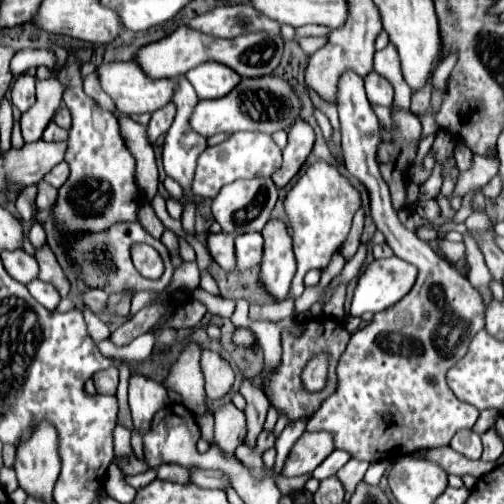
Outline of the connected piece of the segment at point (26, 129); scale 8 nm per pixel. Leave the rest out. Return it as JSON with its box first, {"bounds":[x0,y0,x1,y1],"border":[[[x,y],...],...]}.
{"bounds":[21,76,65,142],"border":[[[53,76],[37,80],[37,102],[21,116],[21,132],[25,142],[35,142],[41,138],[45,126],[63,102],[63,92],[65,86]]]}

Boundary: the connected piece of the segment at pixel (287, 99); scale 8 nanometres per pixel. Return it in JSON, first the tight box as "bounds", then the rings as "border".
{"bounds":[189,76,301,136],"border":[[[263,76],[263,78],[243,78],[241,84],[223,96],[221,100],[199,100],[197,108],[189,118],[189,126],[203,136],[213,136],[217,132],[239,132],[239,130],[259,130],[259,132],[277,132],[285,130],[299,118],[301,102],[293,94],[293,88],[277,78],[277,76]]]}

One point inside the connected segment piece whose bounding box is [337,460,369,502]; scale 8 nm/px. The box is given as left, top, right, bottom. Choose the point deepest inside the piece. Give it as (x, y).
(354, 469)

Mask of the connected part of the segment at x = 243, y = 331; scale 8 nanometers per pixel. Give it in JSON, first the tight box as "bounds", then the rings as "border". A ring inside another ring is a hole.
{"bounds":[233,328,257,352],"border":[[[235,328],[233,332],[233,344],[245,352],[253,352],[255,346],[257,346],[257,340],[255,340],[255,334],[249,330],[249,328]]]}

